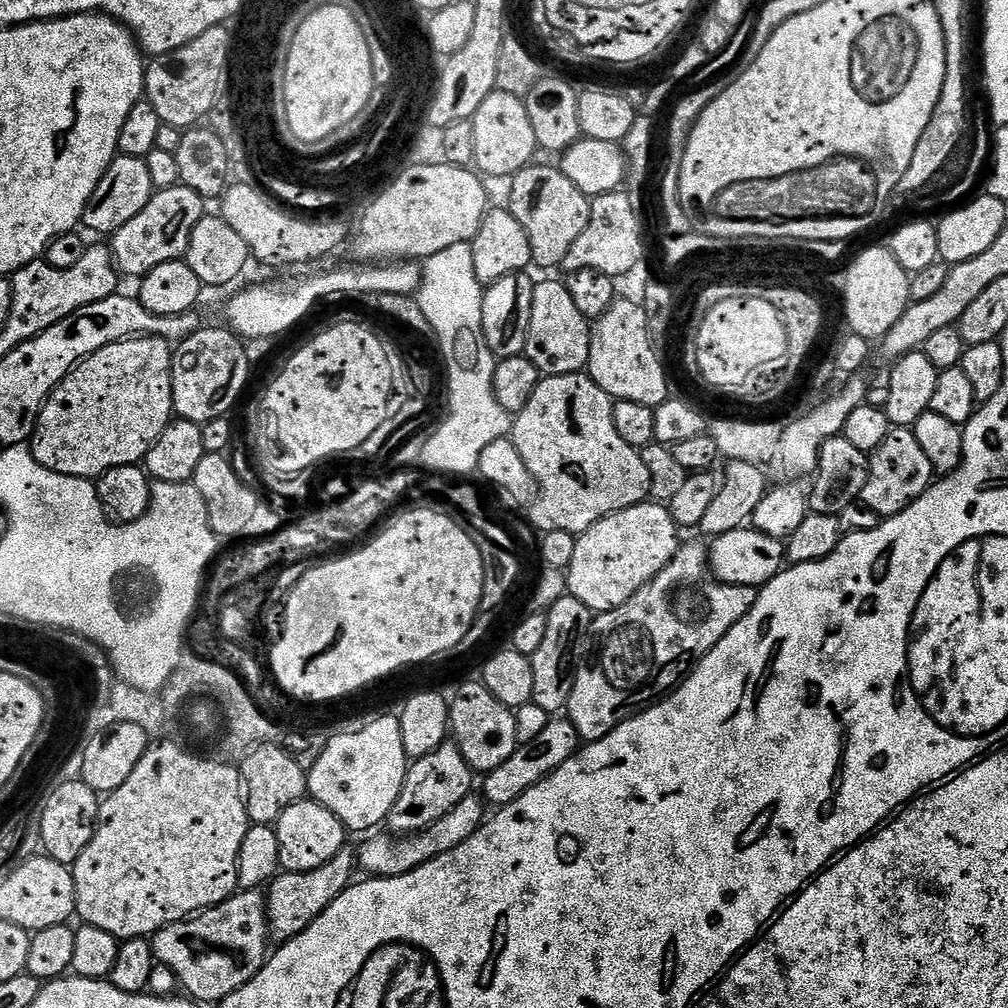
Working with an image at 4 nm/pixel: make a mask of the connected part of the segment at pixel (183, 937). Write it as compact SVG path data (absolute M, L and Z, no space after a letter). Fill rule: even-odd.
M240 890L213 908L176 924L168 924L151 937L152 949L159 963L166 965L176 975L179 987L185 988L193 1001L205 1000L215 1005L230 994L234 994L246 982L250 982L260 973L260 968L269 955L270 933L268 930L268 901L260 890Z

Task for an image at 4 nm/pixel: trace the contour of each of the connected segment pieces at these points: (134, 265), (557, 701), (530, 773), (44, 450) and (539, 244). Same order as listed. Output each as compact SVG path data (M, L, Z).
M178 183L172 188L153 191L150 202L139 214L134 214L126 226L111 233L110 251L116 267L128 276L142 278L154 266L162 266L162 262L179 260L190 246L190 234L194 234L194 226L206 214L206 201L185 184Z
M565 594L558 598L556 602L547 609L548 621L546 622L546 638L542 642L542 646L538 646L536 653L530 657L532 661L532 669L534 670L534 690L532 691L531 703L542 706L542 710L546 710L550 714L560 714L567 709L568 699L574 690L575 675L572 671L574 668L574 659L572 655L576 652L576 647L585 639L586 633L592 627L594 614L586 606L586 602L578 602L578 598Z
M567 718L549 719L546 730L542 730L542 734L538 734L538 738L534 738L534 742L519 745L516 752L510 754L510 758L506 758L506 762L502 762L502 766L498 766L493 772L487 773L483 777L483 799L489 805L503 806L522 798L522 794L526 794L526 790L533 788L538 781L545 780L550 773L555 772L570 757L576 755L581 744L578 730L572 725L571 720Z
M137 336L119 340L80 361L65 380L52 391L36 419L30 447L42 466L67 476L98 478L118 466L139 465L150 446L173 419L172 357L169 341L161 336Z
M539 162L524 168L511 177L512 189L508 192L506 207L518 218L518 226L526 230L526 238L530 238L530 254L532 264L540 268L557 268L563 265L566 254L570 254L570 246L586 230L586 222L590 222L592 201L559 167L547 168Z

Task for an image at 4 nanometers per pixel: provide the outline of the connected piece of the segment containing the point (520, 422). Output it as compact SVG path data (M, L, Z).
M575 372L565 376L544 376L534 394L530 394L530 402L526 402L521 412L515 413L510 439L518 446L526 470L530 470L536 479L536 499L530 505L532 528L540 528L541 533L562 530L579 534L610 514L649 499L652 490L650 470L646 470L640 452L631 448L619 436L618 430L614 430L613 403L612 397L607 396L591 376Z

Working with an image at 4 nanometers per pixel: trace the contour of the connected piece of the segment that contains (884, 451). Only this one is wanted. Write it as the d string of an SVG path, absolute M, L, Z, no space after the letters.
M893 427L889 431L886 442L878 446L876 452L871 453L868 461L868 477L866 486L862 490L859 498L861 505L865 504L872 512L877 512L877 517L887 518L897 516L902 510L909 508L921 494L928 491L934 483L934 473L930 466L930 458L926 458L926 453L922 451L922 446L918 446L918 438L911 427L897 428Z

